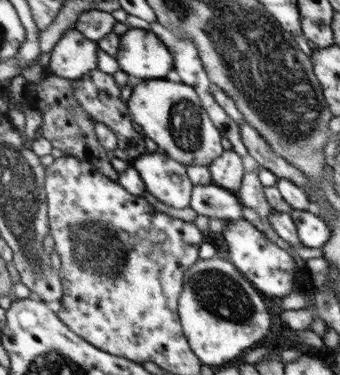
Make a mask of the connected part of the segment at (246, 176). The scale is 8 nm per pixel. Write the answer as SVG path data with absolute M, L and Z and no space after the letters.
M259 168L253 169L251 172L244 172L241 187L237 191L239 202L248 208L253 208L255 212L261 217L261 221L268 227L268 216L272 213L273 209L267 204L264 197L264 186L260 182Z

